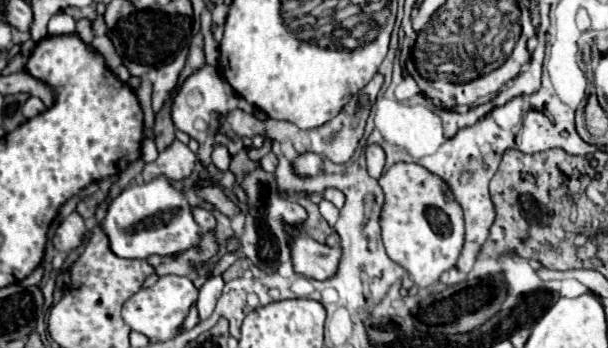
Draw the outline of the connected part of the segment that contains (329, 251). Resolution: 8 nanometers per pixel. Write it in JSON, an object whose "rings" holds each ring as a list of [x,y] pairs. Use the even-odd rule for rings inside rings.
{"rings":[[[285,224],[285,230],[291,234],[289,248],[291,248],[291,260],[297,274],[311,276],[317,280],[329,278],[335,274],[335,266],[339,264],[339,248],[329,248],[325,244],[319,244],[311,236],[303,232],[299,226]]]}

